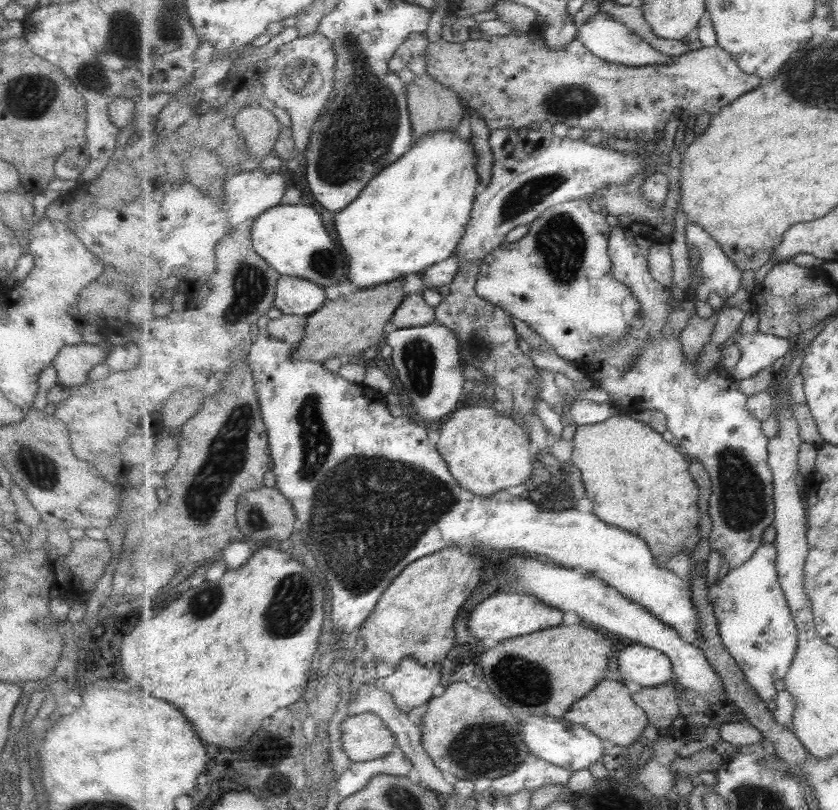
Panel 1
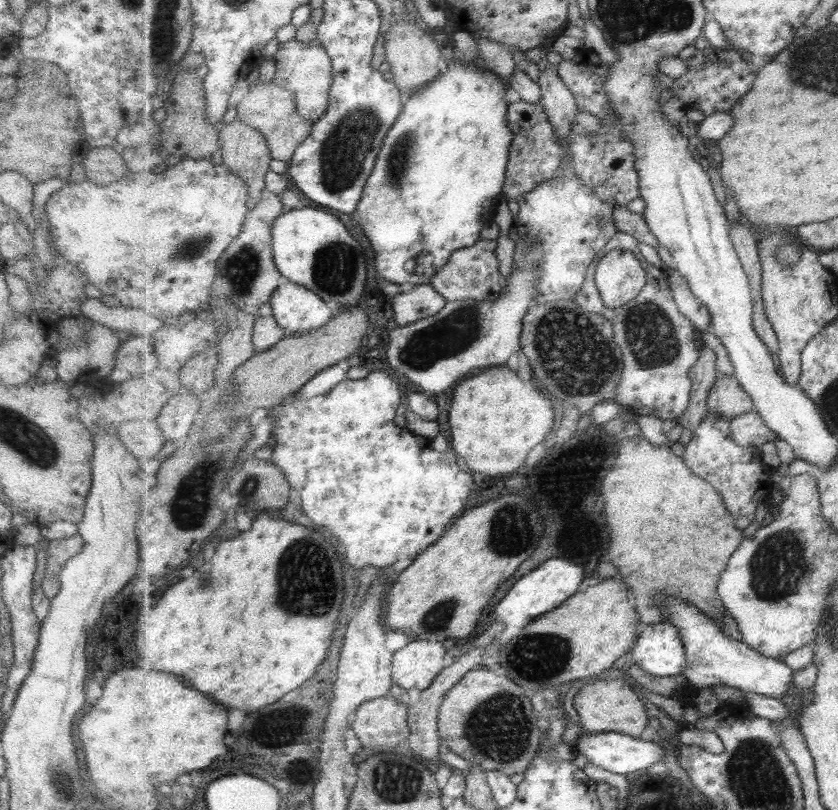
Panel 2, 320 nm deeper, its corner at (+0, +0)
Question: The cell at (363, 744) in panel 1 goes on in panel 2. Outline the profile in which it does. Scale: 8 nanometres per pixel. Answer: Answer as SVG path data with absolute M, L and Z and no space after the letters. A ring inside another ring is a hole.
M392 695L365 701L352 717L351 732L354 743L374 752L386 751L400 743L406 743L412 734L409 728L409 713L410 707Z

